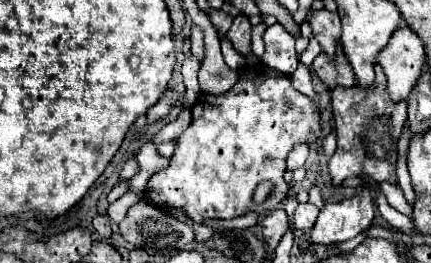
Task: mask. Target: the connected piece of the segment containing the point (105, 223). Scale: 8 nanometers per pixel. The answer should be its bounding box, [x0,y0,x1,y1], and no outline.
[93,213,111,239]

